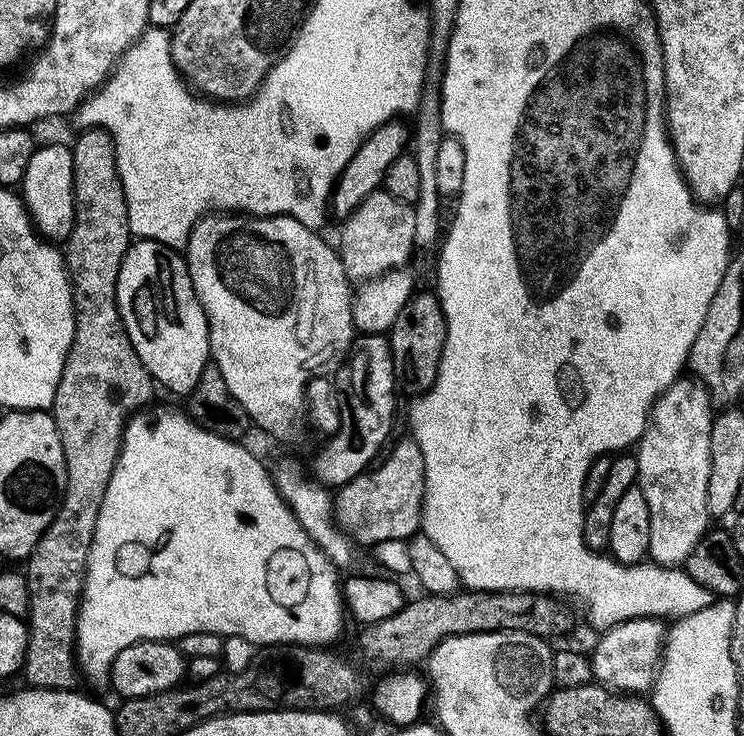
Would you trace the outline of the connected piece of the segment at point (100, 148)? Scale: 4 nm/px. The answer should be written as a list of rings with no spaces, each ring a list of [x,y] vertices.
[[[86,128],[79,133],[81,136],[76,141],[71,141],[72,161],[74,162],[74,202],[76,203],[76,213],[74,214],[74,226],[71,234],[68,235],[66,247],[63,249],[64,262],[68,265],[68,277],[72,283],[72,301],[76,311],[76,325],[74,326],[74,338],[68,351],[68,357],[62,370],[62,378],[58,382],[58,390],[54,394],[54,402],[50,409],[54,422],[58,426],[58,434],[62,438],[62,450],[66,458],[66,490],[60,498],[60,508],[56,512],[54,522],[42,534],[38,546],[34,546],[31,556],[26,561],[26,575],[28,577],[28,614],[26,623],[28,626],[28,645],[26,646],[26,658],[22,676],[25,676],[27,683],[34,688],[67,688],[69,690],[77,687],[78,665],[76,662],[76,615],[80,609],[80,593],[84,590],[84,575],[88,569],[88,559],[90,558],[90,546],[94,542],[94,526],[100,517],[102,510],[102,498],[106,494],[106,486],[112,477],[112,471],[116,465],[116,460],[120,457],[120,443],[124,440],[124,425],[128,422],[128,417],[134,412],[141,411],[144,404],[152,396],[154,381],[152,375],[146,370],[126,334],[126,326],[120,317],[118,310],[118,270],[122,266],[122,258],[126,254],[130,241],[133,239],[132,231],[128,228],[128,207],[126,206],[126,194],[122,186],[122,178],[118,174],[118,158],[116,157],[116,147],[114,138],[105,128]]]

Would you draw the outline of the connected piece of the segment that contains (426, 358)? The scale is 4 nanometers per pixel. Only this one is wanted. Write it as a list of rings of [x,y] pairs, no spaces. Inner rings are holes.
[[[417,291],[408,305],[394,318],[388,337],[388,349],[392,352],[392,361],[396,371],[396,382],[401,389],[411,394],[428,392],[432,389],[438,374],[440,359],[444,353],[444,343],[448,333],[448,323],[444,317],[444,308],[440,305],[439,295]]]

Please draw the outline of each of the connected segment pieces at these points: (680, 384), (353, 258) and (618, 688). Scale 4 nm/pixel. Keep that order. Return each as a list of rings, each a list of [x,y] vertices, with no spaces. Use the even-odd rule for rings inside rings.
[[[678,378],[656,400],[643,434],[637,440],[636,487],[645,495],[650,513],[651,561],[678,566],[709,529],[712,517],[707,506],[711,472],[711,428],[714,410],[707,388],[696,381]]]
[[[383,190],[370,193],[349,216],[343,217],[338,251],[349,281],[372,280],[393,268],[403,268],[416,248],[414,236],[415,210],[394,194]]]
[[[650,617],[634,618],[621,624],[615,624],[613,628],[607,629],[601,636],[604,637],[597,642],[596,649],[590,652],[592,675],[595,683],[603,684],[604,687],[621,694],[647,693],[653,687],[660,658],[664,651],[664,642],[666,639],[665,621]]]

